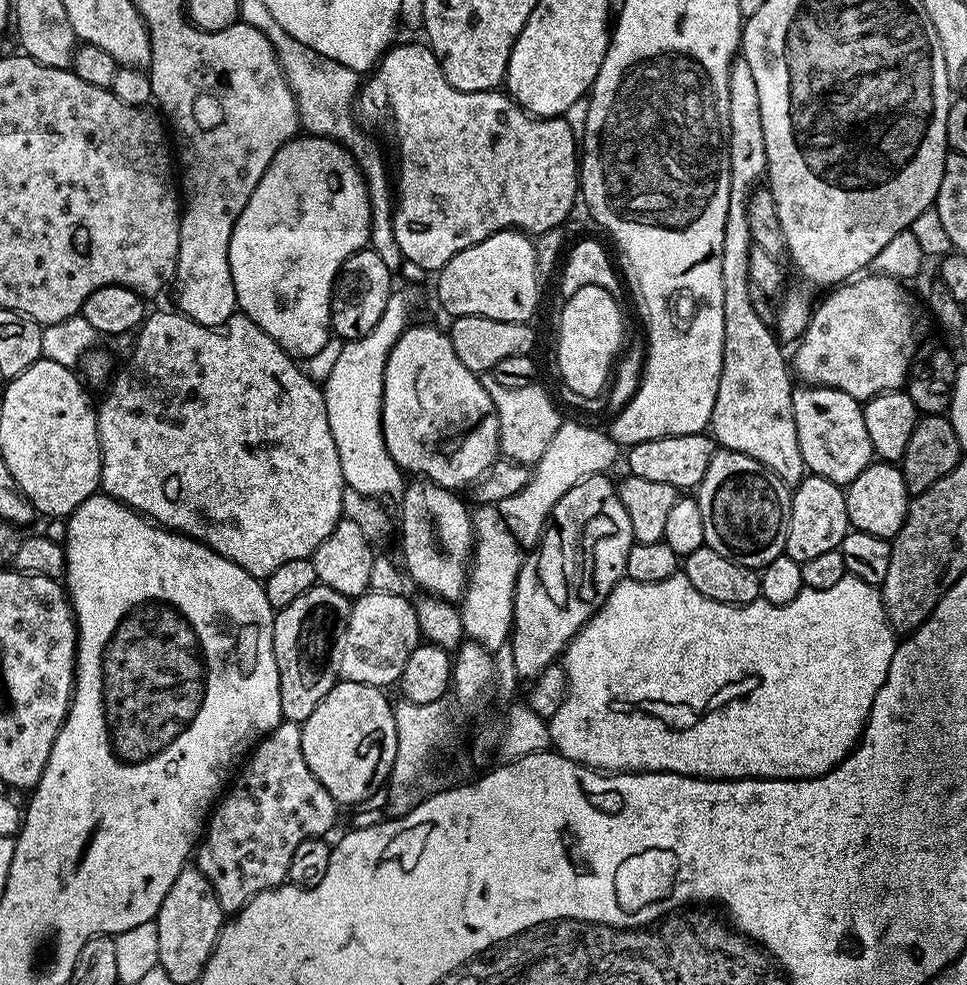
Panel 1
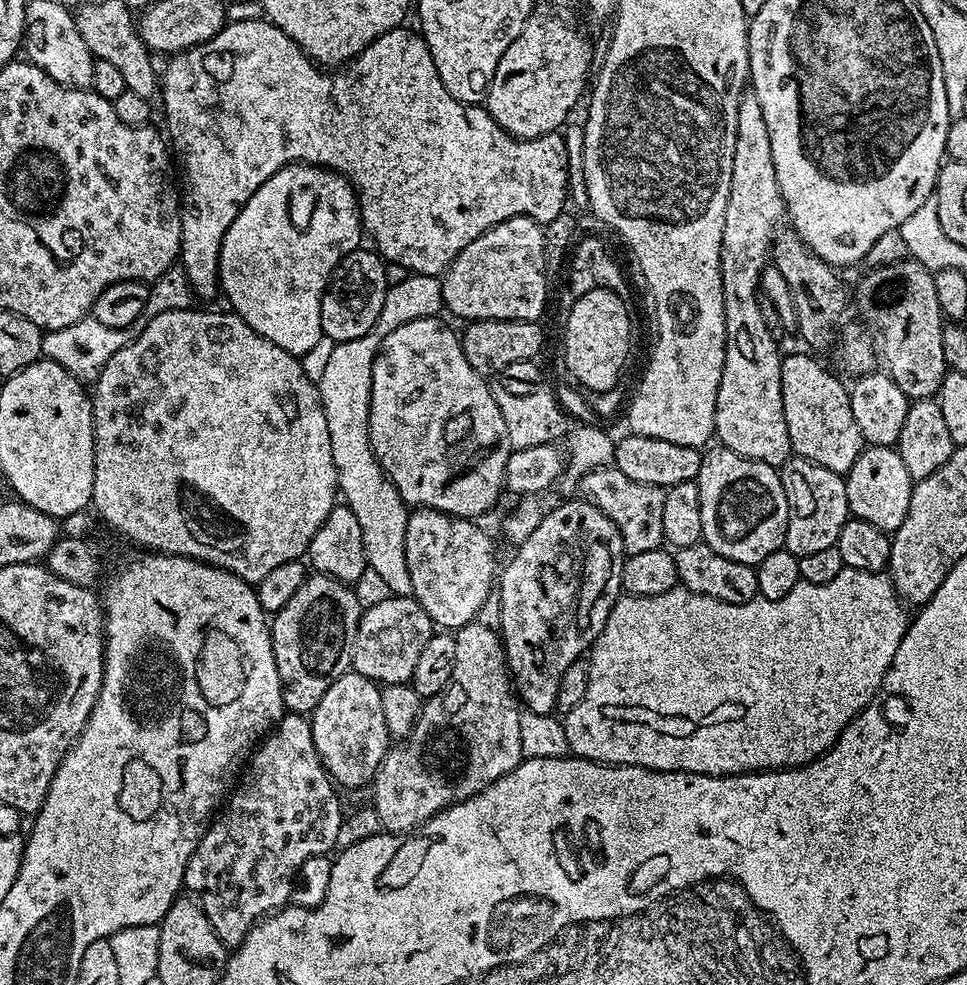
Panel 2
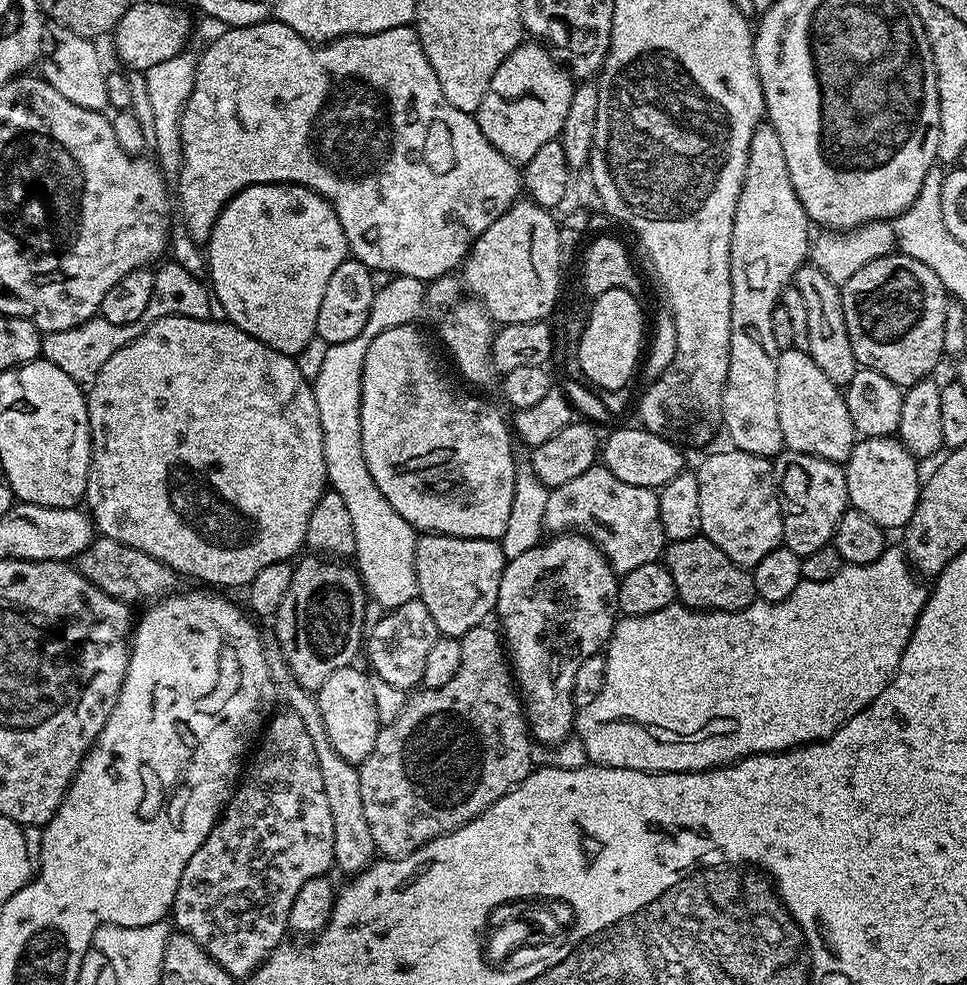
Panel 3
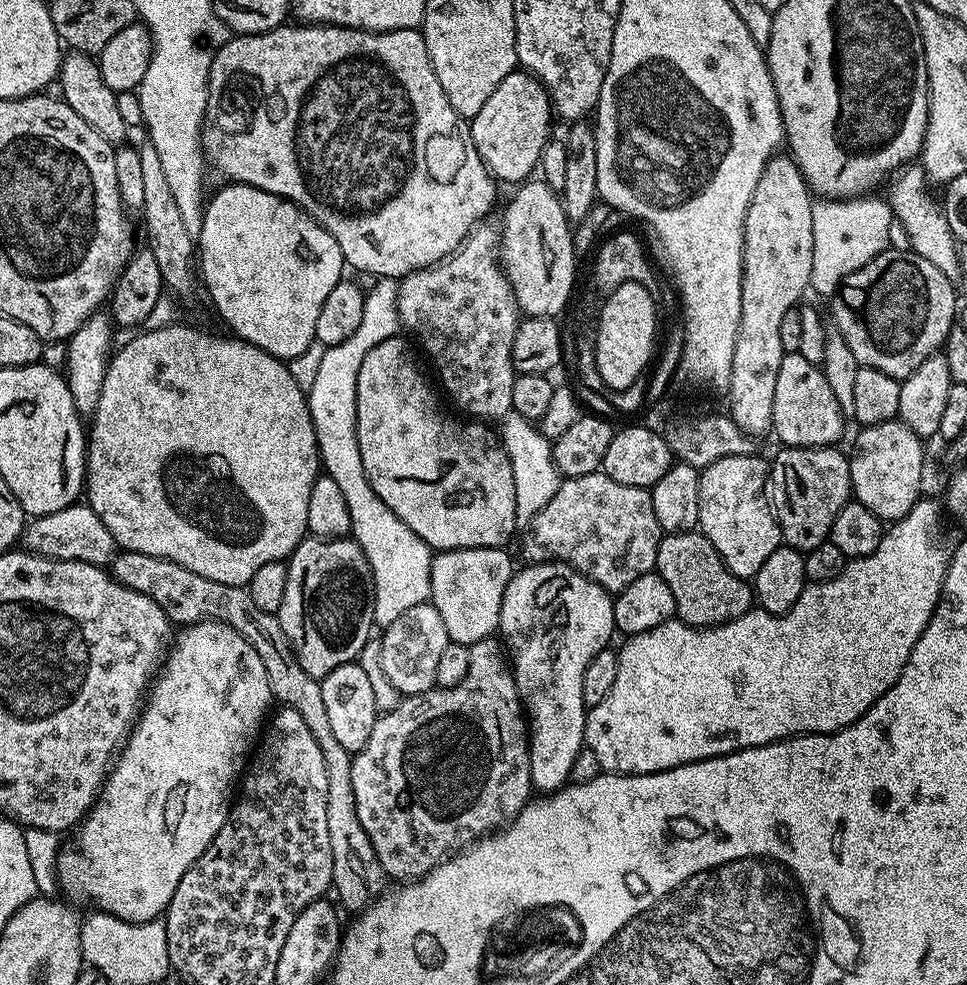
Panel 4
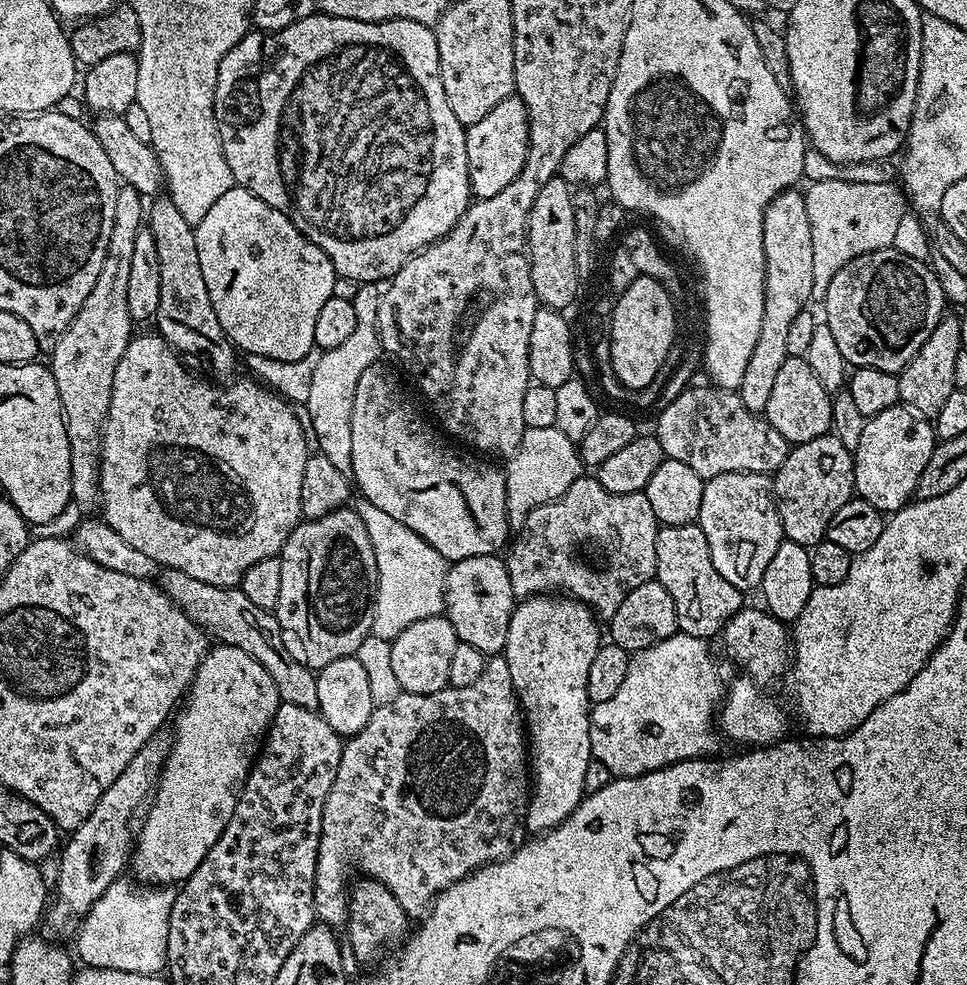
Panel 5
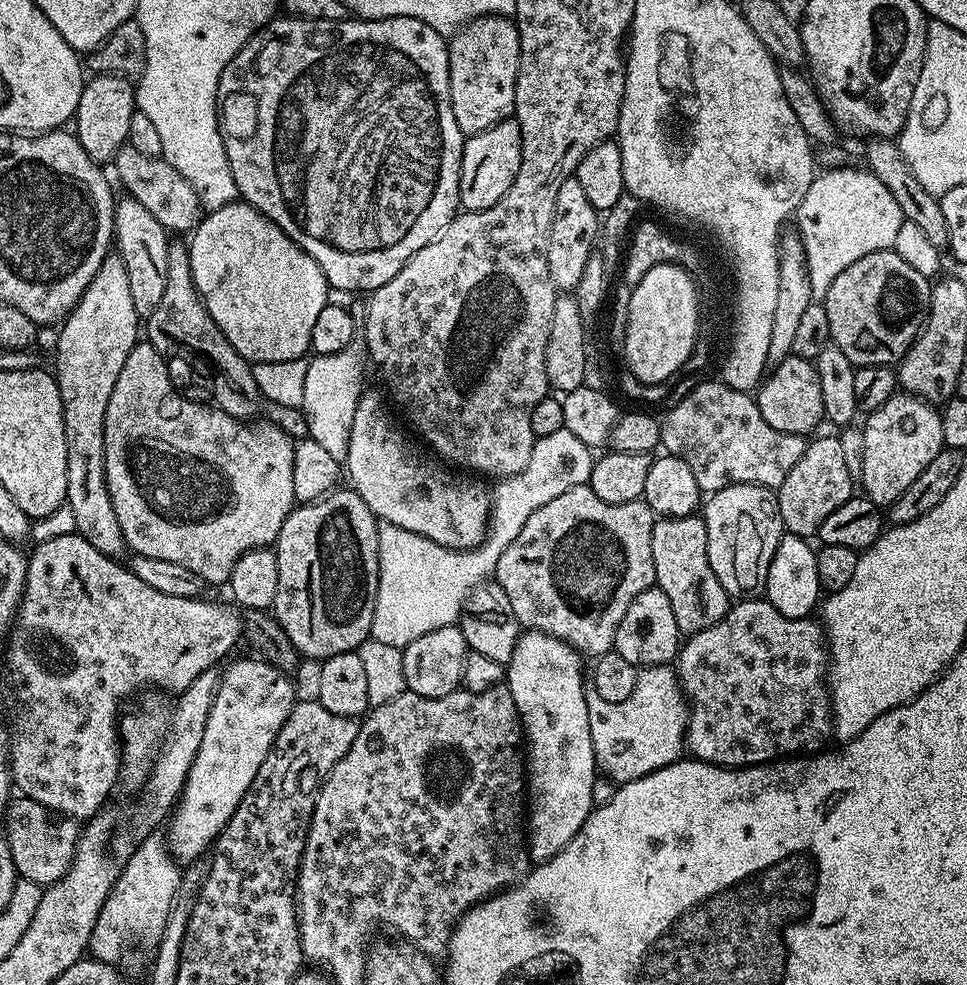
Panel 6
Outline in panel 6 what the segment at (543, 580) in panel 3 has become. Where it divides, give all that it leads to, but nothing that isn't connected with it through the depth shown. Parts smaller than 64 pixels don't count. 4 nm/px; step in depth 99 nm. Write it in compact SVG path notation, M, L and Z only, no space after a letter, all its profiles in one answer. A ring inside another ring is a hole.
M524 630L521 631L520 639L514 646L514 654L506 665L506 686L516 703L516 715L520 718L522 736L526 741L526 832L534 832L536 844L544 844L544 861L549 860L552 856L557 856L568 845L570 838L574 838L574 834L578 834L578 830L584 824L586 818L592 815L594 811L591 794L598 775L598 765L596 751L590 738L590 718L588 717L590 696L586 691L586 664L584 668L583 662L585 663L581 653L577 652L565 640L561 640L559 636L551 635L544 630Z

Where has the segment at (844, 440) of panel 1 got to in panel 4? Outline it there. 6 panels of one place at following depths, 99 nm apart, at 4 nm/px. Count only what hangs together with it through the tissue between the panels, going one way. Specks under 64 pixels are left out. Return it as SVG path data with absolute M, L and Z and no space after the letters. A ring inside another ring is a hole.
M799 352L784 355L782 366L778 366L778 383L774 386L774 418L772 432L781 441L781 445L790 448L827 448L837 443L836 439L844 432L846 417L841 414L838 398L834 398L834 390L830 390L830 382L826 382L821 365L806 362Z

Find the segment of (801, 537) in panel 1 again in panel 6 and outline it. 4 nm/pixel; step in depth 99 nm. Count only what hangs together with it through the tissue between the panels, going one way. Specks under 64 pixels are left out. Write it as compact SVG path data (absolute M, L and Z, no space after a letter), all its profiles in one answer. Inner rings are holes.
M835 435L819 436L812 438L817 440L809 439L805 443L802 458L794 462L794 470L786 474L786 482L782 482L776 492L780 517L785 529L793 536L815 537L822 522L826 522L826 518L830 518L842 502L852 499L854 495L854 481L846 468L839 439Z

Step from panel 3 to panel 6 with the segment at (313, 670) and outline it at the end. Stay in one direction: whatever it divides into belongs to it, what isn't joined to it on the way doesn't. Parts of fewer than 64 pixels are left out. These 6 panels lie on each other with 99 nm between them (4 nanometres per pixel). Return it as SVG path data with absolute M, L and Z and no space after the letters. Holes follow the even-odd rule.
M348 486L333 488L321 500L311 500L309 504L297 503L292 513L286 518L286 522L282 522L282 530L278 534L274 545L274 551L278 558L278 594L274 598L271 611L274 613L276 623L287 634L288 641L292 643L292 647L296 649L301 657L309 656L310 659L316 660L315 662L323 662L338 654L357 651L362 641L371 637L372 623L374 622L374 606L376 605L378 582L380 581L377 523L376 515L372 513L370 506L366 506L366 502L362 502L359 494Z

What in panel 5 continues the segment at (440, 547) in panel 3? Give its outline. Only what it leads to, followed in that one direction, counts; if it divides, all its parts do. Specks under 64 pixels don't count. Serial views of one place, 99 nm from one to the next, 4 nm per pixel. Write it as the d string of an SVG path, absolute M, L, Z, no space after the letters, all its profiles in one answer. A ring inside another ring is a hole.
M499 555L475 556L455 561L444 574L444 612L454 626L456 639L461 644L474 646L485 654L503 653L506 634L514 607L507 563Z

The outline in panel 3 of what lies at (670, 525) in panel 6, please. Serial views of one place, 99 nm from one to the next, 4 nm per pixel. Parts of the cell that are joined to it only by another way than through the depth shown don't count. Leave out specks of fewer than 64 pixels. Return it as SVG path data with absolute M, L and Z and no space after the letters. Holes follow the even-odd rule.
M703 534L671 541L664 549L662 562L670 570L670 578L674 578L679 603L687 608L698 608L706 612L737 612L755 604L758 599L751 571L735 564Z

